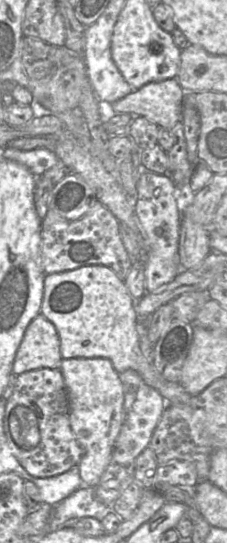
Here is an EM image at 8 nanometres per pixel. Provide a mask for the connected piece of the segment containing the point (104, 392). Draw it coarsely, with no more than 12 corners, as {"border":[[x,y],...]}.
{"border":[[103,357],[62,359],[70,426],[95,487],[123,423],[123,385]]}

